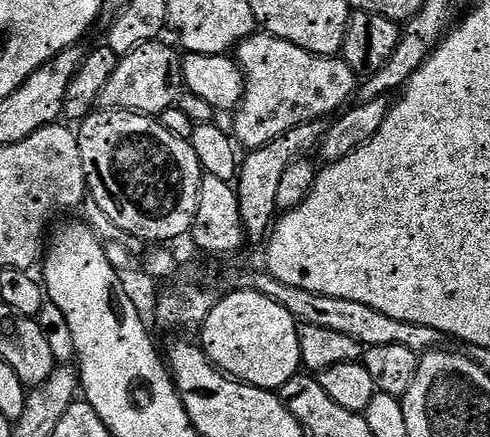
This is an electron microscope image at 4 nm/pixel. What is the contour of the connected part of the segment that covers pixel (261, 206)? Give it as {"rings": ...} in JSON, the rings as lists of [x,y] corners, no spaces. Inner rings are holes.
{"rings":[[[310,120],[301,126],[293,126],[285,134],[273,138],[265,146],[250,149],[242,157],[241,167],[237,177],[237,191],[240,202],[240,216],[243,219],[243,226],[246,235],[252,240],[262,241],[272,231],[273,221],[277,216],[277,190],[281,187],[281,178],[285,170],[300,158],[306,157],[320,147],[323,143],[323,136],[327,132],[328,121]]]}

